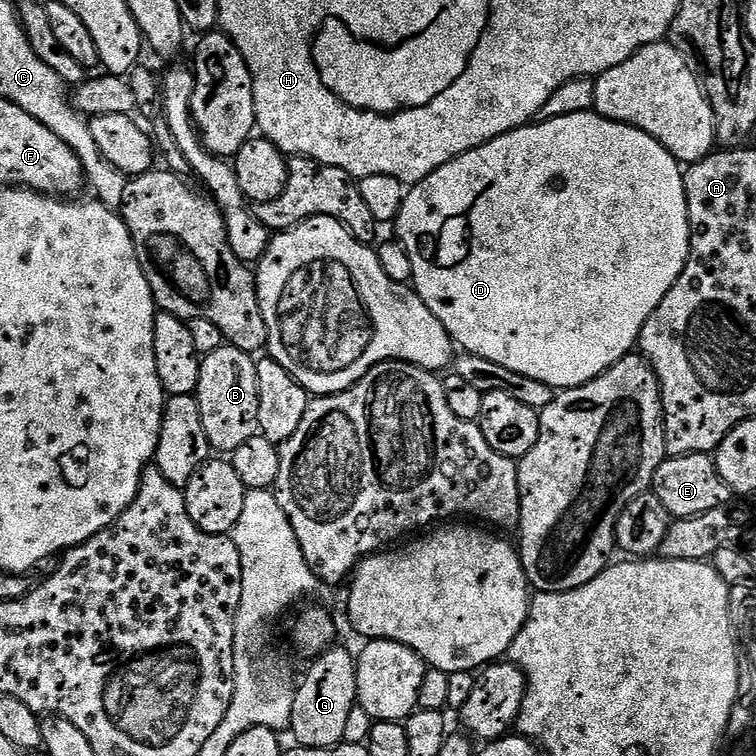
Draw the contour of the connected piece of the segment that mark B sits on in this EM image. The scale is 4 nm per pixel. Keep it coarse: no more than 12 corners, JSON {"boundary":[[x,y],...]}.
{"boundary":[[249,353],[203,357],[194,395],[206,438],[234,453],[259,433]]}

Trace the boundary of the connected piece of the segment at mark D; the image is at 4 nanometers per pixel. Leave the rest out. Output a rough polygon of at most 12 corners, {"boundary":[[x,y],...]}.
{"boundary":[[595,110],[408,188],[453,345],[557,390],[688,261],[684,168]]}

